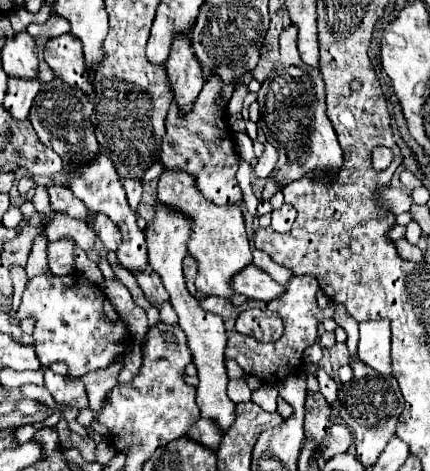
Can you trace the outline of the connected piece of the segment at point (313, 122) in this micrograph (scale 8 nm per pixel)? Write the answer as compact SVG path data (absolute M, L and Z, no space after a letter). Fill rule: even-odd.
M291 23L279 35L281 47L281 67L299 67L307 73L273 73L271 79L265 79L259 89L261 119L259 129L265 133L267 141L273 143L279 151L273 177L279 187L303 177L307 171L335 173L343 163L343 153L337 141L337 133L325 113L325 83L319 69L313 69L301 61L297 51L297 27Z

